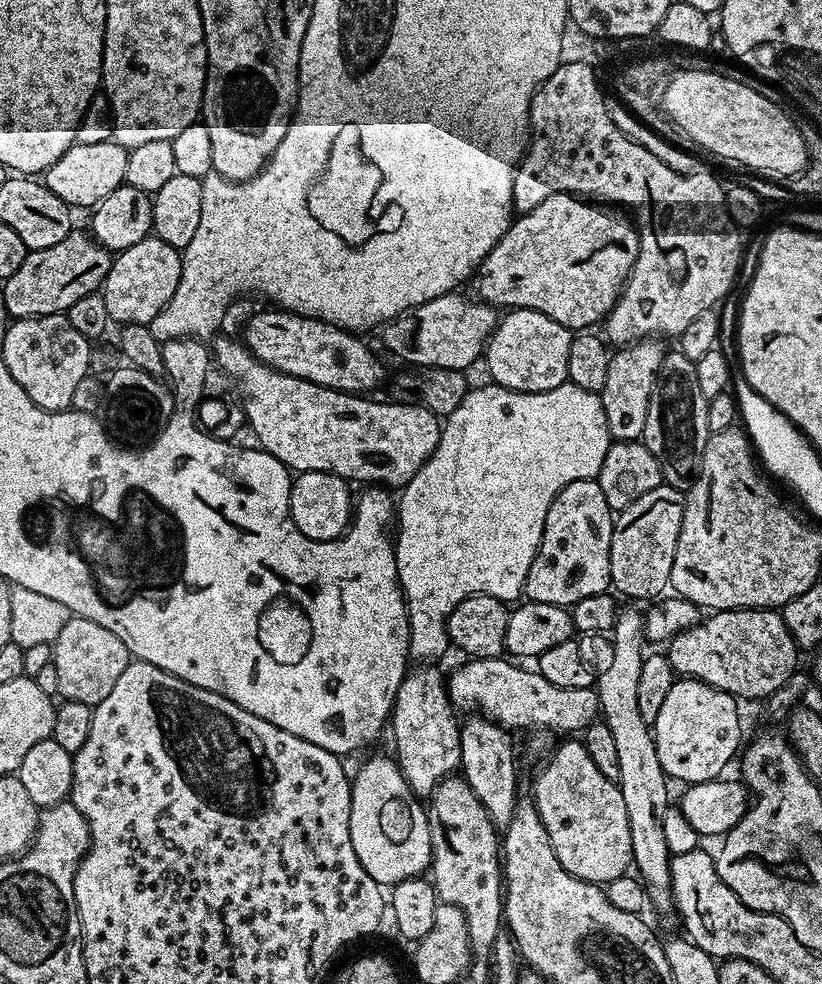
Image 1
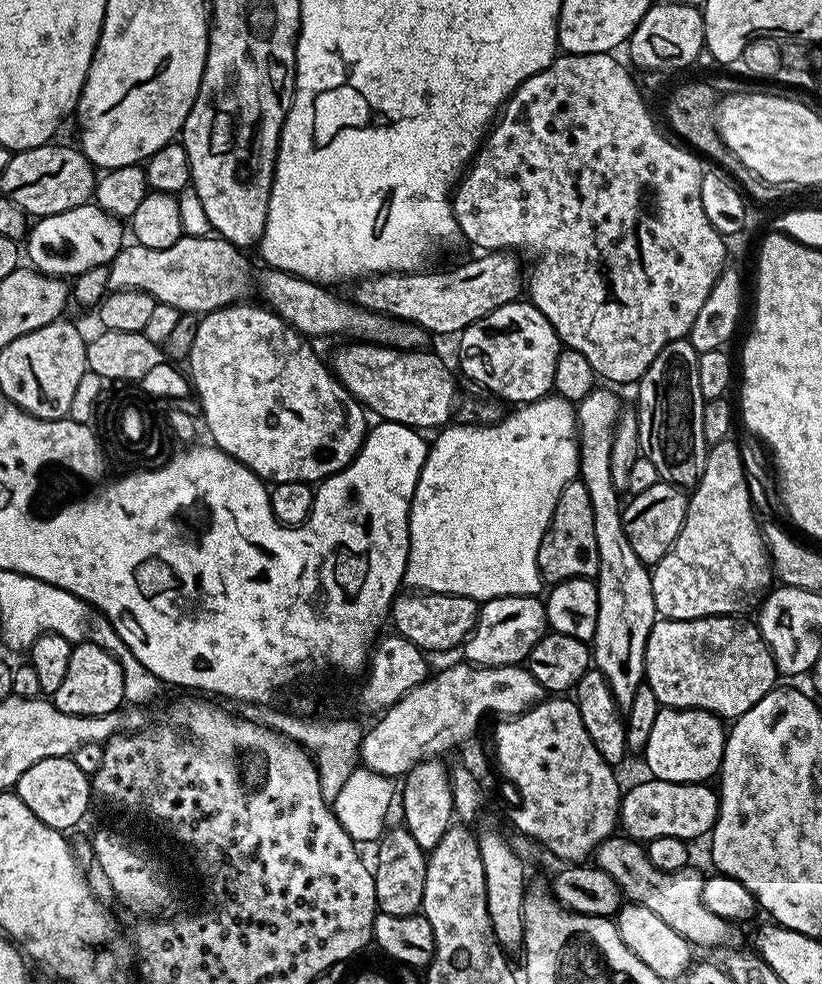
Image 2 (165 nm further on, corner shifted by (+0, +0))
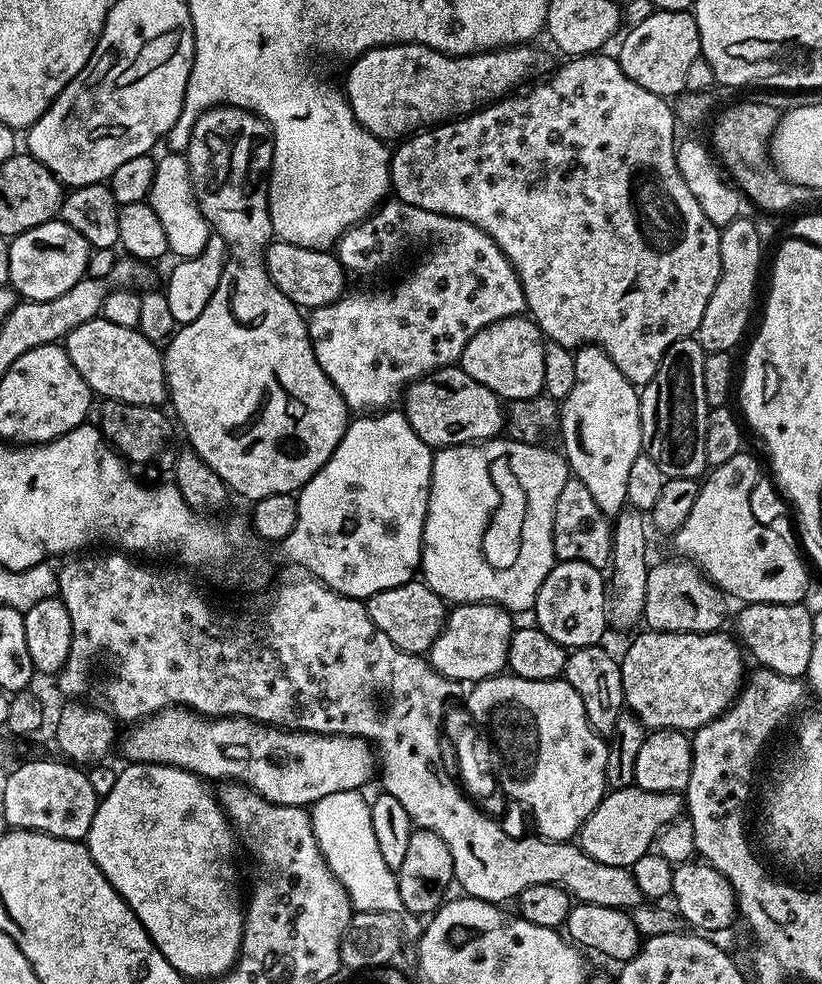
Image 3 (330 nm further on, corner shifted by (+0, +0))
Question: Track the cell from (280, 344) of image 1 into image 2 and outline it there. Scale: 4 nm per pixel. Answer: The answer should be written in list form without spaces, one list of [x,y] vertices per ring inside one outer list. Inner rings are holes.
[[[344,342],[336,352],[336,357],[330,360],[330,367],[337,380],[344,388],[360,401],[369,413],[377,412],[381,421],[393,420],[417,430],[432,428],[439,430],[453,419],[454,409],[458,404],[456,396],[456,380],[450,369],[444,365],[440,356],[435,356],[429,350],[405,350],[390,348],[373,342]]]

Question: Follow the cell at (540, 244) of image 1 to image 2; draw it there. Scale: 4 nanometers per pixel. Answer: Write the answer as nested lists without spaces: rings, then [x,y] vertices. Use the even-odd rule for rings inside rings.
[[[485,251],[477,260],[468,260],[457,268],[445,272],[382,272],[355,281],[351,299],[371,312],[392,316],[418,325],[425,333],[437,332],[452,336],[464,331],[466,326],[478,322],[498,306],[512,304],[522,296],[522,264],[513,253]]]

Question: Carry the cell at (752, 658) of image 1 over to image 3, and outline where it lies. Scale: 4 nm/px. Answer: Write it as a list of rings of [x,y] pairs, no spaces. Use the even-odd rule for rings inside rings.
[[[644,630],[641,636],[634,637],[632,645],[625,650],[624,656],[622,655],[622,659],[620,660],[622,690],[624,691],[624,702],[627,711],[633,712],[644,723],[645,729],[677,728],[679,732],[689,734],[695,733],[697,728],[706,726],[714,718],[722,715],[736,701],[736,697],[739,696],[746,679],[746,667],[744,668],[744,660],[746,661],[745,653],[742,651],[741,645],[731,635],[728,637],[726,633],[727,631],[724,630],[719,632],[653,632],[651,630]]]

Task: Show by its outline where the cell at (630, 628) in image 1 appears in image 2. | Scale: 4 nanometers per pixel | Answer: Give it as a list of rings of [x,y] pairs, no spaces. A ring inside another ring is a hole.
[[[597,386],[576,408],[576,423],[580,441],[580,470],[578,479],[590,490],[590,504],[594,509],[594,538],[598,541],[598,574],[594,577],[598,590],[598,630],[590,641],[595,671],[606,678],[621,709],[627,710],[638,694],[638,686],[645,683],[644,659],[646,638],[657,622],[652,589],[652,573],[634,554],[626,539],[621,493],[614,490],[610,478],[610,446],[614,442],[616,421],[622,405],[608,386]]]

